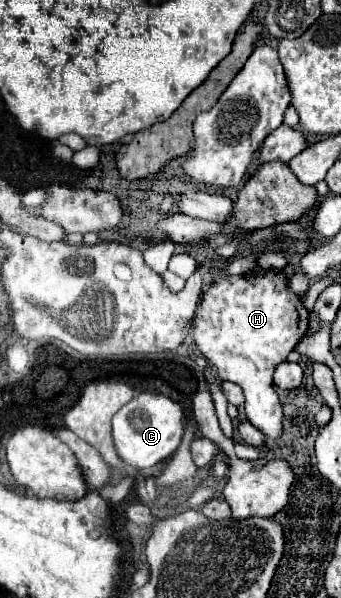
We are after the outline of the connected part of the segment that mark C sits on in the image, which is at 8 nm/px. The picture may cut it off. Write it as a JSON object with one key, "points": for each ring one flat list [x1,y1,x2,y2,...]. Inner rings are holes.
{"points":[[140,393,112,417,112,437,120,461,134,469,150,469,172,457,184,433,184,413,178,403,166,395]]}

